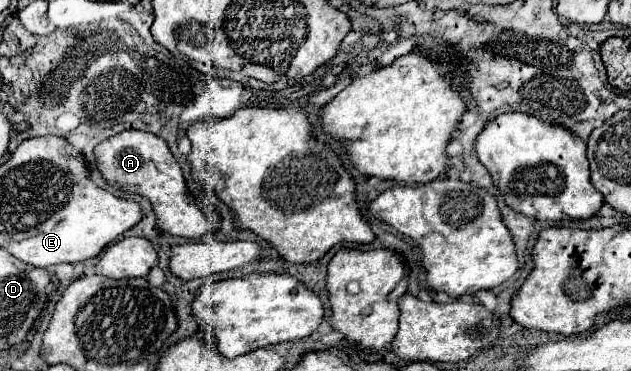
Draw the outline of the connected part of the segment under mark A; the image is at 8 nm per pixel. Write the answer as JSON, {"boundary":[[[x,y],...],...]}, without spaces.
{"boundary":[[[123,131],[95,147],[97,167],[109,185],[121,187],[129,193],[139,193],[153,203],[159,227],[177,237],[201,239],[209,231],[215,232],[220,227],[221,217],[214,215],[208,219],[201,205],[197,205],[187,189],[181,165],[169,151],[167,143],[147,131]]]}

